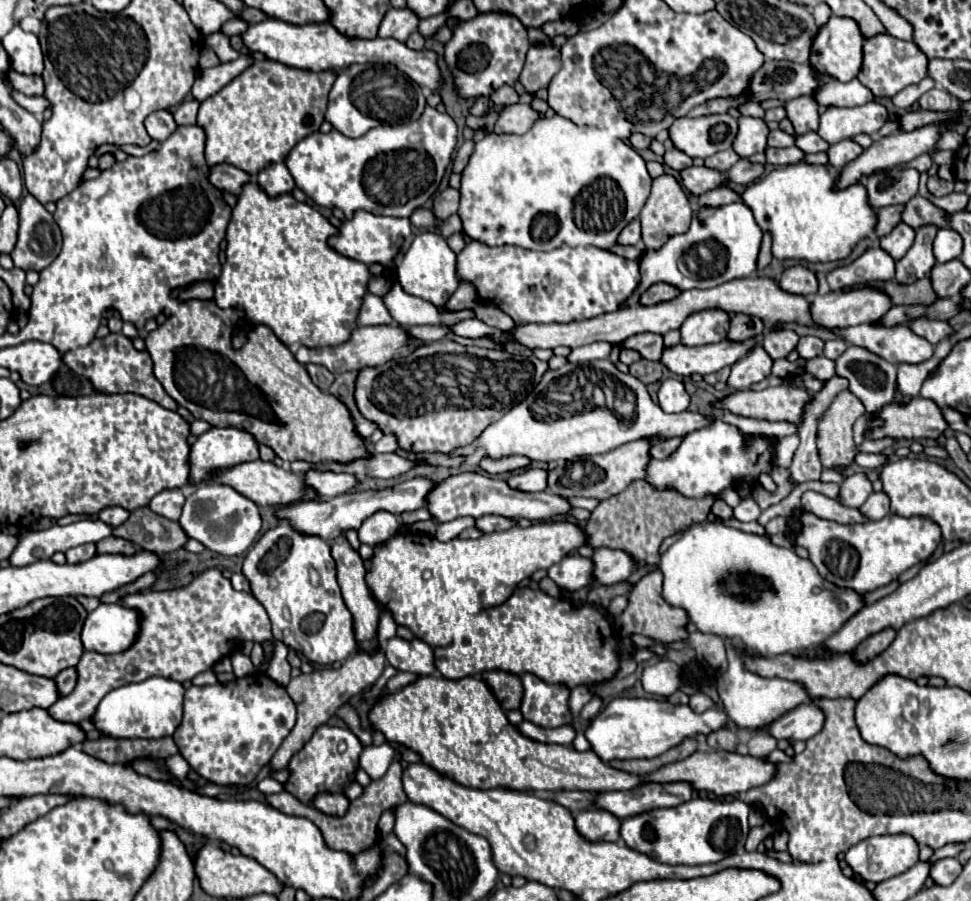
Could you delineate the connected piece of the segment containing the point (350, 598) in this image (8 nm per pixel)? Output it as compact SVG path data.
M334 543L332 545L332 557L336 559L336 565L338 565L338 583L340 583L340 589L342 589L342 595L344 595L344 603L346 603L346 607L350 609L350 613L354 617L356 639L358 639L358 643L360 643L362 649L370 651L370 649L376 647L376 643L372 639L376 637L376 625L378 625L380 607L370 597L368 587L364 583L364 561L360 559L360 555L348 543L342 543L342 545Z

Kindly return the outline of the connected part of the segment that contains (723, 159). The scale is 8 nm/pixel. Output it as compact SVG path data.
M728 149L728 151L720 151L720 153L712 155L712 157L708 157L704 165L710 167L710 169L716 169L716 171L726 173L726 171L730 171L730 167L732 167L738 159L740 159L740 157L736 155L736 151Z

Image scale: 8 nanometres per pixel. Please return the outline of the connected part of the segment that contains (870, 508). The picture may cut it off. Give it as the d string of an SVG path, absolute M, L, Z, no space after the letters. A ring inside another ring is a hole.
M878 491L878 493L872 493L868 497L868 501L860 507L860 511L872 519L872 521L878 521L882 517L886 517L890 513L890 499L888 495L884 495L884 491Z

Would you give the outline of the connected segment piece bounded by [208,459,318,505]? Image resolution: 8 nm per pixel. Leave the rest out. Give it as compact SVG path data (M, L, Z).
M256 459L252 463L240 463L236 467L230 467L228 471L220 471L220 475L212 475L212 479L208 479L208 483L222 483L228 485L232 489L236 489L238 493L242 493L244 497L248 497L250 501L254 501L256 505L286 505L286 503L294 503L294 501L308 501L308 499L318 499L318 495L304 487L302 477L296 473L288 473L280 467L276 467L274 463Z

